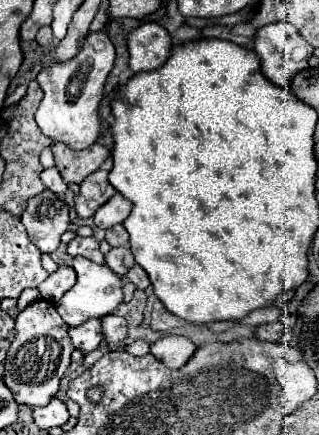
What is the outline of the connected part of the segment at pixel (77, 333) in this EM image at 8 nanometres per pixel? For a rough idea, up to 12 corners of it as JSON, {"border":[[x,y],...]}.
{"border":[[101,320],[69,328],[71,342],[83,354],[99,348]]}

